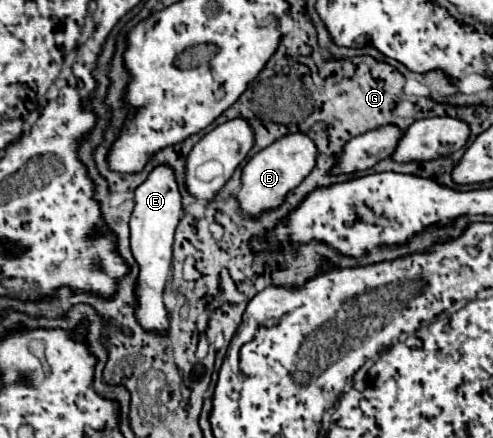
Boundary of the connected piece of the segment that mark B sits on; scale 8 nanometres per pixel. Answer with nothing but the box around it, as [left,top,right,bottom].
[237,133,317,217]

